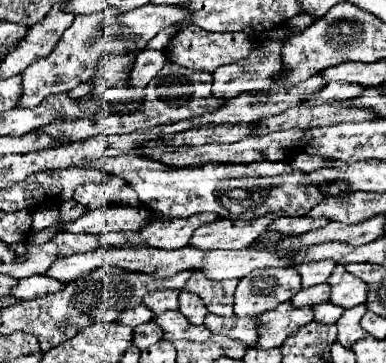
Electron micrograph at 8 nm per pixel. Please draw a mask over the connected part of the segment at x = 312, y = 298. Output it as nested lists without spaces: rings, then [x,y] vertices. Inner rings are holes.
[[[318,284],[312,288],[300,290],[290,302],[294,308],[304,308],[304,306],[316,306],[322,302],[328,302],[330,298],[330,286],[328,284]]]

